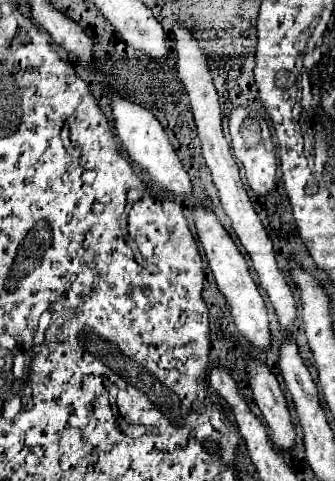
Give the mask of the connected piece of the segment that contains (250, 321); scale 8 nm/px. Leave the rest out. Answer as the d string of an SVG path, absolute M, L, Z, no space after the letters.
M196 207L194 215L196 215L196 231L198 231L200 245L206 253L208 265L216 277L220 293L228 301L230 315L232 315L232 319L240 331L240 335L246 337L260 353L266 353L270 349L270 343L272 343L270 341L270 327L268 327L268 309L266 309L266 303L264 303L264 297L262 297L258 285L252 279L246 257L240 253L240 249L236 247L236 243L228 235L228 231L218 223L218 219L212 211Z

